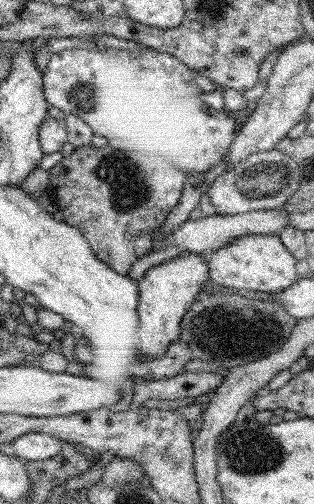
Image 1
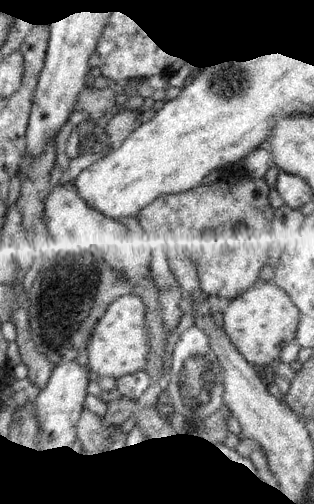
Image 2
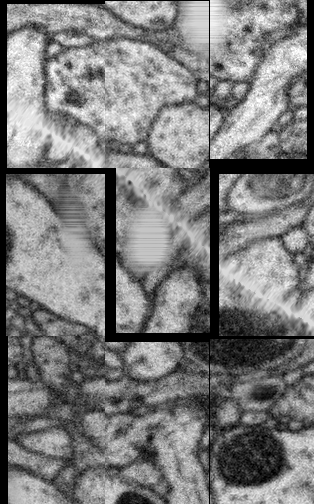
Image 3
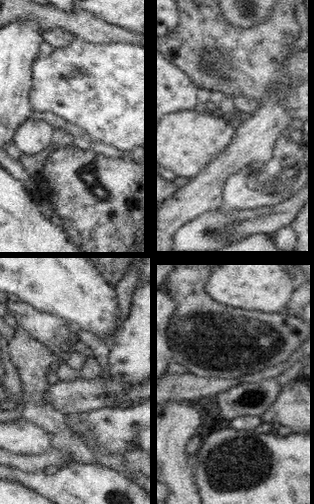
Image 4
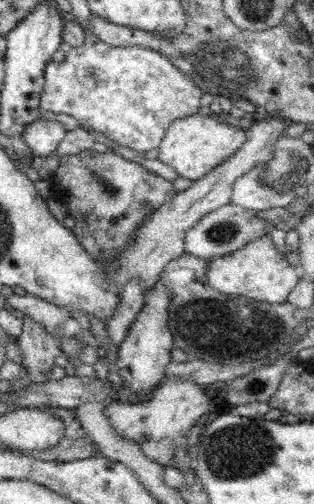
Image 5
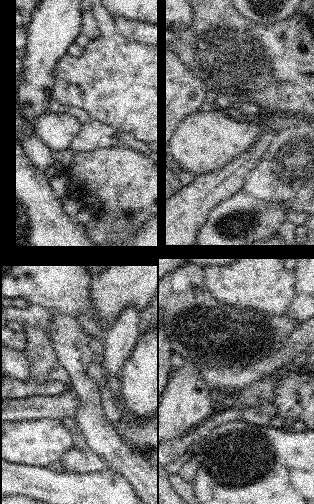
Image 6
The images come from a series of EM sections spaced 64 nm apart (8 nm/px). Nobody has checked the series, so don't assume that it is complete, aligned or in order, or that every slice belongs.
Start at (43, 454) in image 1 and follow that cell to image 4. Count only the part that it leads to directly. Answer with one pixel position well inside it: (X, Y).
(20, 436)

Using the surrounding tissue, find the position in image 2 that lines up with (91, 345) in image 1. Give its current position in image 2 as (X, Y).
(83, 160)

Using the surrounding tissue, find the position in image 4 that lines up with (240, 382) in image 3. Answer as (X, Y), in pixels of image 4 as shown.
(230, 387)

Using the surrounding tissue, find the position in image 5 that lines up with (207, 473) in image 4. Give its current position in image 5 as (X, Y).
(211, 460)

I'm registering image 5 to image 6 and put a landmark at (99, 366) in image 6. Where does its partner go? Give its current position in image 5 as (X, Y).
(97, 352)

